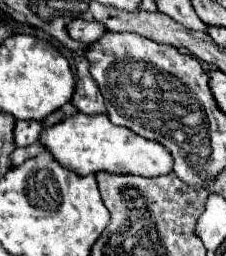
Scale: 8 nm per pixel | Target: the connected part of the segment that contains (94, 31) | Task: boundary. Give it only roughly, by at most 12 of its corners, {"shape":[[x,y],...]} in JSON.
{"shape":[[85,19],[67,23],[73,39],[93,43],[107,33],[101,23]]}

